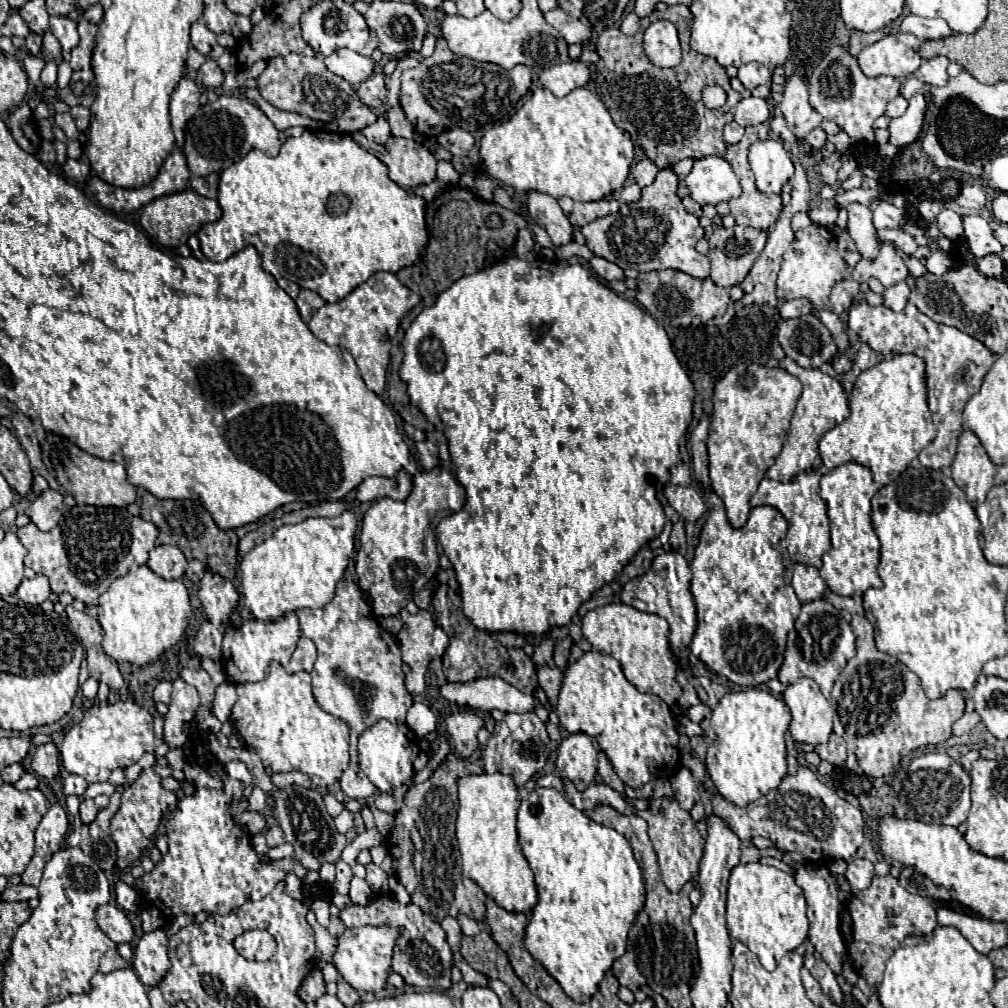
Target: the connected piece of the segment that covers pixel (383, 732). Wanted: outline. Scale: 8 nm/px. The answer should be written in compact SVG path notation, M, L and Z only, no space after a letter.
M380 720L376 726L368 728L358 740L360 768L380 792L392 792L412 778L412 760L418 756L418 752L418 736L406 724L392 724L388 720Z

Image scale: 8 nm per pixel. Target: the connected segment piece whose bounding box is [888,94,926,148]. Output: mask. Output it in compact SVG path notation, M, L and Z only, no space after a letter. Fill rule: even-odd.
M914 94L908 100L908 108L900 118L894 118L890 122L890 144L894 144L896 148L908 146L912 144L924 124L924 110L926 110L926 100L922 94Z

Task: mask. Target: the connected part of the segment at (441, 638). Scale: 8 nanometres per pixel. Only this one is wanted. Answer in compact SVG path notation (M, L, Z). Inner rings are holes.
M428 610L410 614L404 624L406 628L398 632L398 640L402 642L402 660L412 668L406 676L406 688L412 696L416 696L424 692L428 664L434 658L442 658L448 646L448 636L434 622Z

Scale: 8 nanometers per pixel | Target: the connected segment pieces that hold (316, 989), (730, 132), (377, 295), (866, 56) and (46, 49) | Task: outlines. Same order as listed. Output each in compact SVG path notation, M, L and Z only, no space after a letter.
M314 968L314 970L302 980L300 998L302 998L304 1002L316 1002L324 992L326 992L326 984L324 984L322 970L320 970L320 968Z
M730 122L730 124L724 126L726 144L736 144L742 138L742 134L744 134L744 128L740 124L736 124L736 122Z
M376 272L368 278L368 282L360 284L344 300L336 302L336 304L324 304L312 316L310 330L316 338L326 342L328 346L346 348L354 356L368 390L372 390L380 396L386 386L386 368L390 362L392 338L398 332L402 316L410 308L416 306L416 304L412 304L412 300L414 300L414 294L394 274Z
M888 34L858 54L858 66L870 78L880 74L906 78L922 62L922 58L918 56L918 48L920 40L912 34Z
M52 32L42 34L42 56L44 58L60 58L60 42Z

